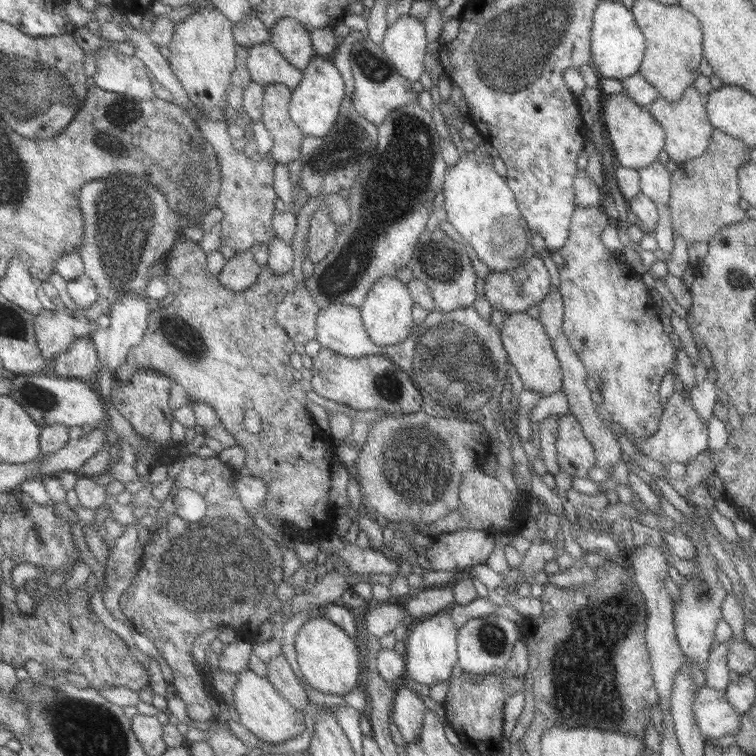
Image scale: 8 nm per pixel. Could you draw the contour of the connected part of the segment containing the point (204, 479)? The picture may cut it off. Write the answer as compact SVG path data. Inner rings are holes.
M196 453L183 458L181 472L172 483L172 491L179 492L183 487L200 492L207 501L207 516L199 522L187 522L176 513L175 496L169 496L165 502L165 511L169 520L161 522L157 528L151 528L149 542L144 546L143 564L135 575L131 587L120 599L123 613L134 624L135 630L147 637L157 651L174 671L175 687L183 687L182 701L186 705L188 716L199 722L216 721L217 716L209 705L209 700L224 702L193 663L193 646L196 639L211 628L219 628L223 623L235 628L237 635L250 641L256 641L261 634L261 626L280 612L277 604L277 584L281 582L281 552L277 541L257 527L253 518L245 511L240 495L236 492L237 471L223 463L219 456L201 458Z

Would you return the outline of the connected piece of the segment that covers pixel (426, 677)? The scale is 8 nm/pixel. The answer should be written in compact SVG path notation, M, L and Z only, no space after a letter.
M440 612L427 619L420 619L413 630L404 639L404 670L407 678L431 687L447 680L456 664L457 626L454 626L451 616L447 612Z

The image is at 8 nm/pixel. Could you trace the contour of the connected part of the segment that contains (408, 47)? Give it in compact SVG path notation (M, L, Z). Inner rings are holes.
M403 15L386 28L381 44L392 69L405 80L419 80L423 67L423 58L427 48L423 23L411 16Z

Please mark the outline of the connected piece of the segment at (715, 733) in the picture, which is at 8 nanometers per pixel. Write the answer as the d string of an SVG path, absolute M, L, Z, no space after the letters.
M705 685L699 688L693 698L693 716L695 725L706 742L710 739L715 742L730 740L736 735L741 718L725 698L724 691Z

